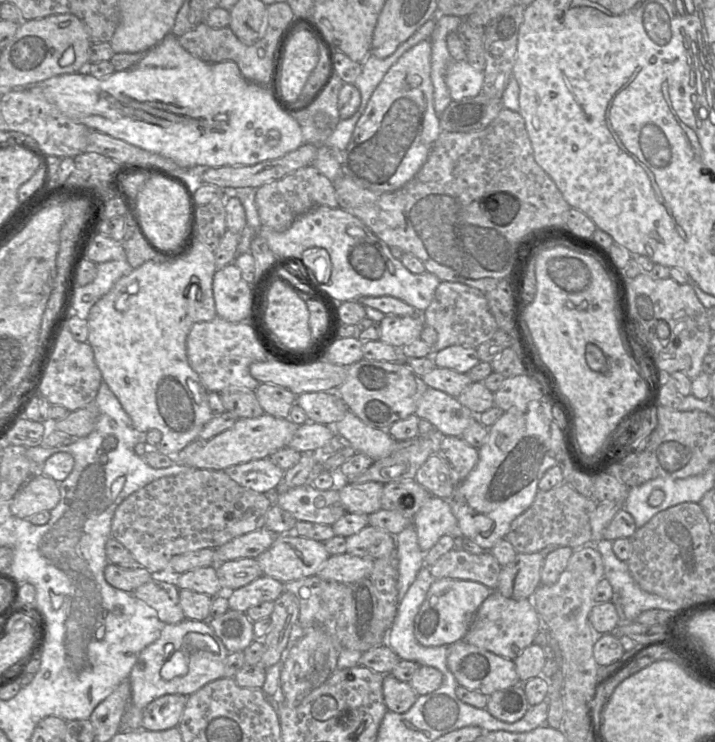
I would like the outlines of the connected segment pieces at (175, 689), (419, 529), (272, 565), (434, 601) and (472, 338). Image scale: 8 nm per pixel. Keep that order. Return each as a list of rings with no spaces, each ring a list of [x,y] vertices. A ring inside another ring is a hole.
[[[185,619],[176,624],[166,624],[160,637],[140,652],[132,667],[128,678],[131,706],[144,709],[153,700],[167,694],[190,696],[206,684],[224,677],[228,654],[209,621]]]
[[[430,496],[412,519],[418,544],[427,552],[443,535],[461,536],[458,521],[447,499]]]
[[[292,532],[278,535],[257,561],[263,575],[287,583],[316,575],[329,557],[324,543]]]
[[[435,579],[414,621],[416,640],[423,646],[451,645],[462,640],[469,630],[475,613],[492,590],[472,580]]]
[[[440,282],[433,300],[422,313],[422,319],[425,325],[433,327],[438,334],[438,339],[432,346],[432,356],[452,345],[477,348],[480,344],[492,339],[498,330],[485,294],[477,288],[458,282]]]

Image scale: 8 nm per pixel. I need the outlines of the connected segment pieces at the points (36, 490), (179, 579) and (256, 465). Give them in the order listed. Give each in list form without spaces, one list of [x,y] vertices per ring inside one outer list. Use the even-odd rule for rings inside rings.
[[[39,472],[28,480],[10,501],[10,511],[18,518],[28,518],[50,511],[60,501],[59,482]]]
[[[216,566],[196,568],[174,576],[173,579],[179,589],[192,590],[210,597],[215,597],[224,591],[217,575]]]
[[[268,457],[231,466],[224,471],[239,485],[264,494],[276,492],[285,472]]]

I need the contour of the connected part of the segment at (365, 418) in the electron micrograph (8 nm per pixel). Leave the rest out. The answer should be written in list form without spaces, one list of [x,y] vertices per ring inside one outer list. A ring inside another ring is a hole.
[[[361,359],[348,366],[347,376],[337,389],[349,411],[367,425],[388,430],[395,422],[415,414],[418,402],[428,386],[401,362]]]

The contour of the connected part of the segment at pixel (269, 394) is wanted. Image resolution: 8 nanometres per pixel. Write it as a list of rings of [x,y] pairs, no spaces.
[[[260,383],[255,390],[256,397],[264,413],[275,418],[288,418],[296,395],[275,384]]]

